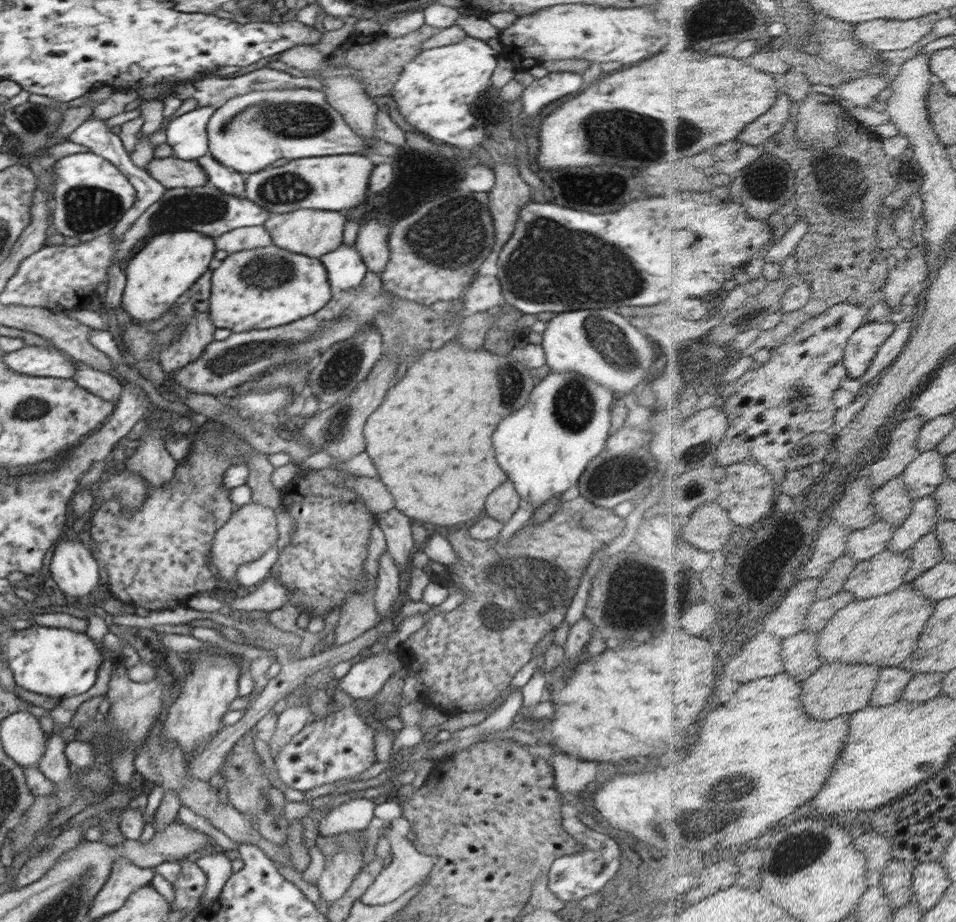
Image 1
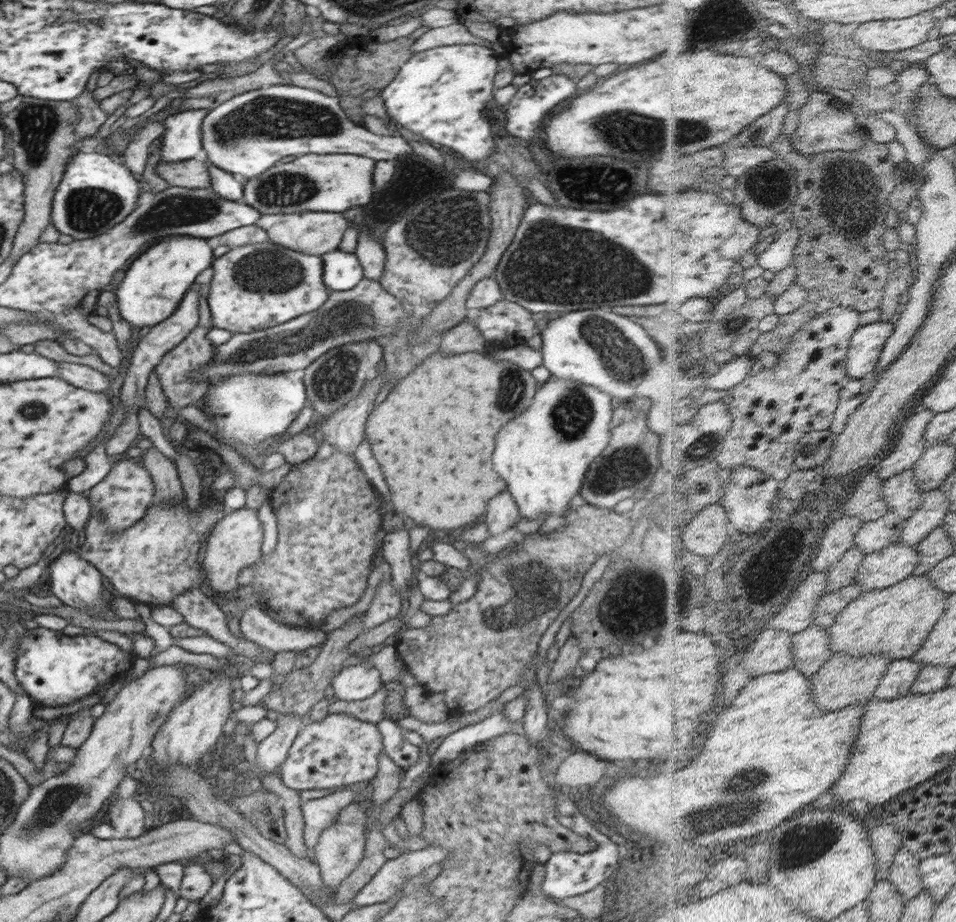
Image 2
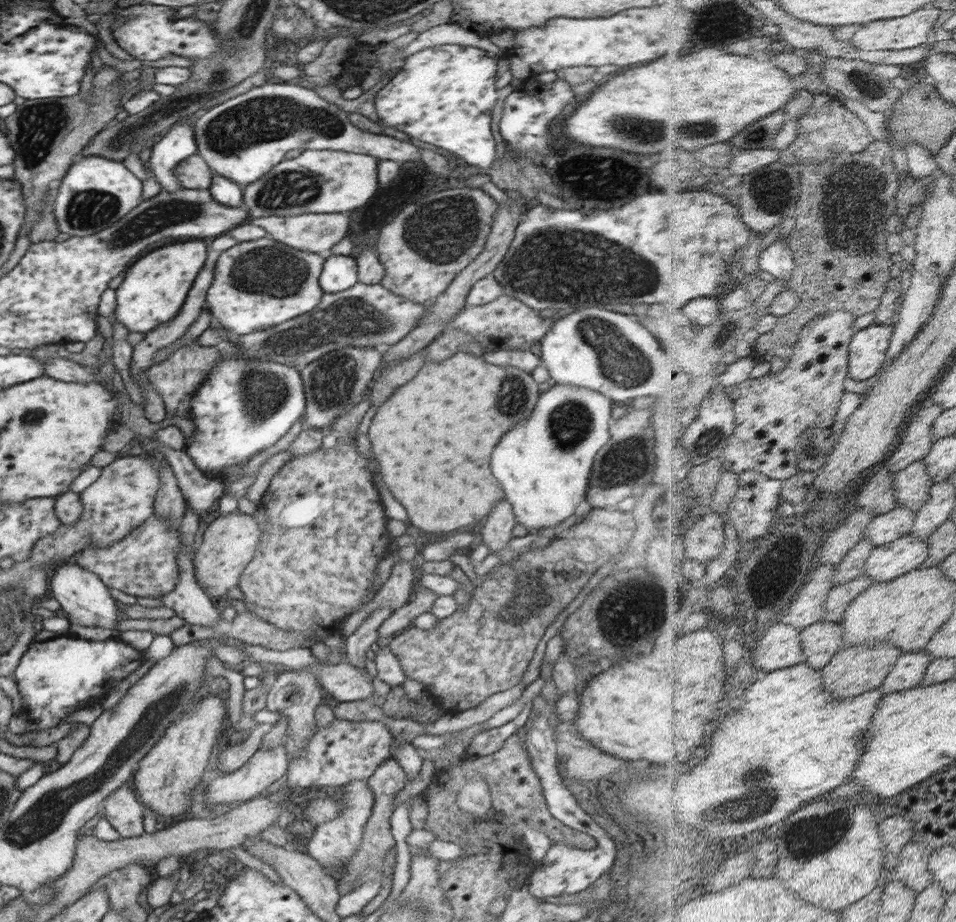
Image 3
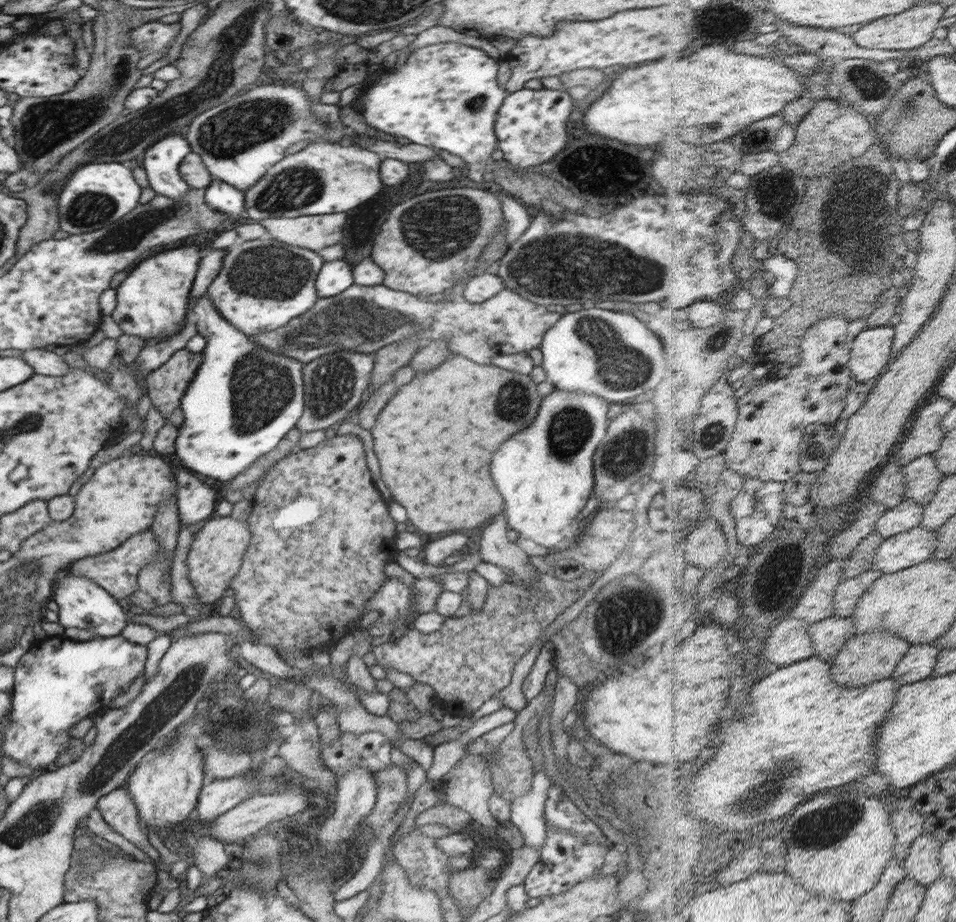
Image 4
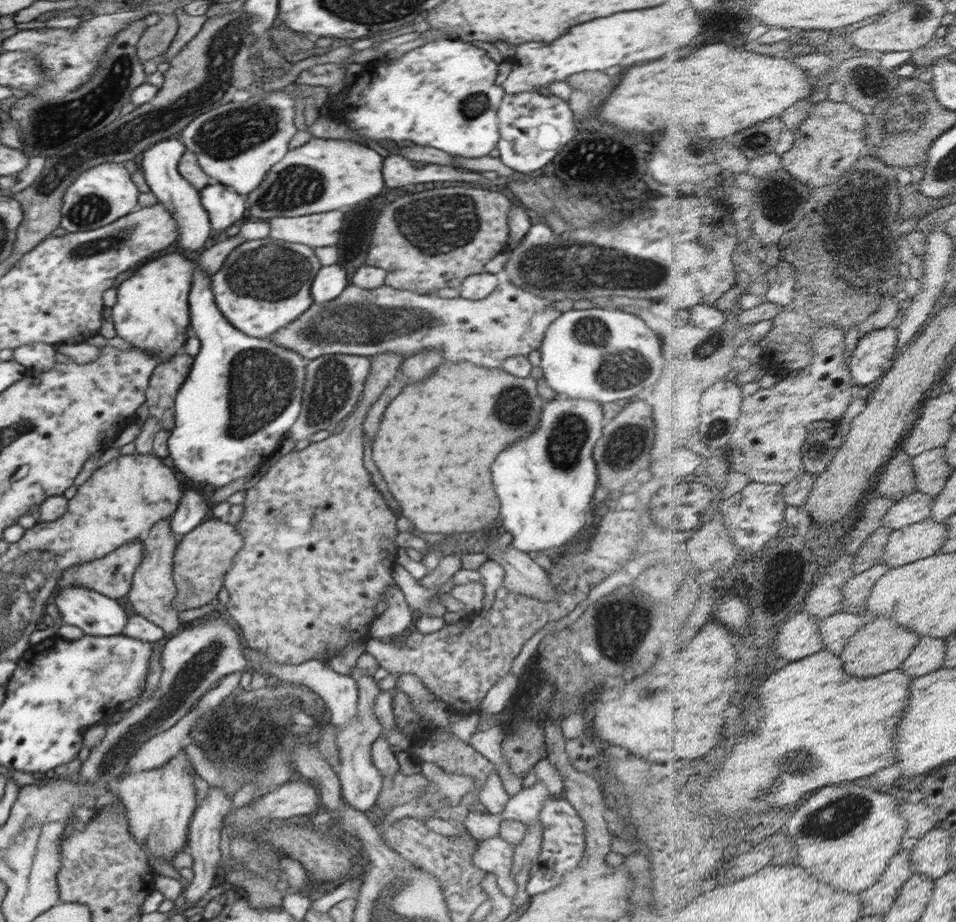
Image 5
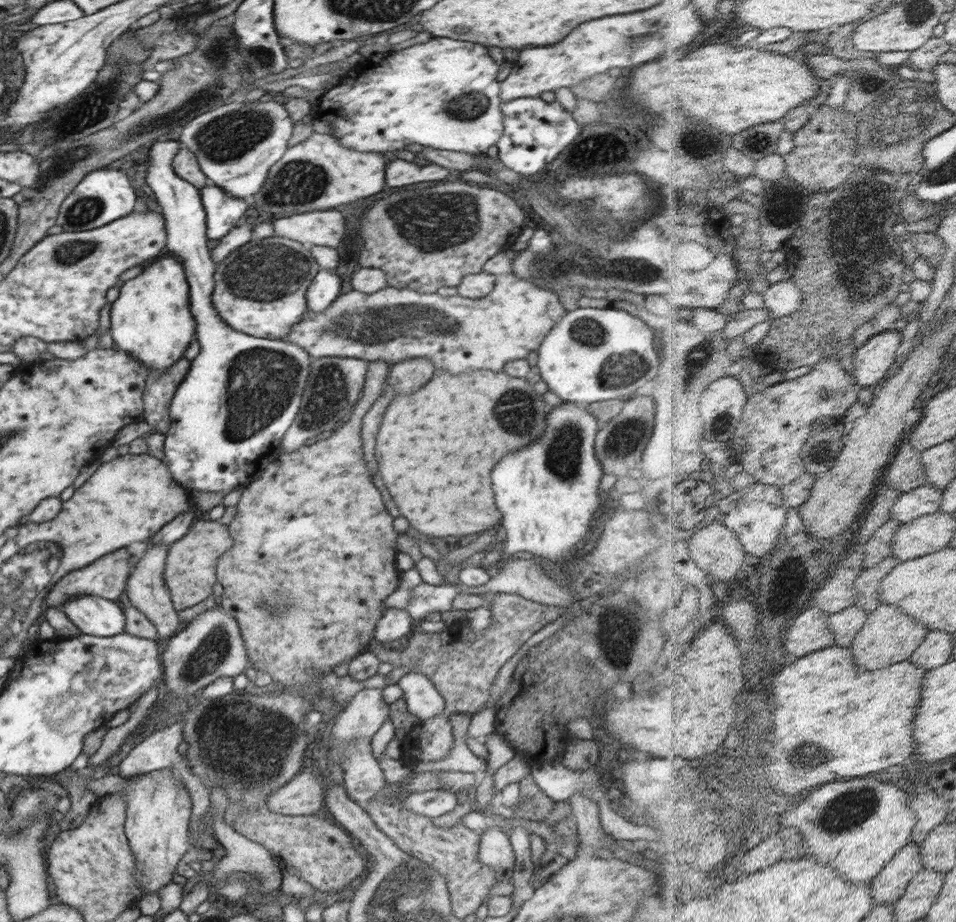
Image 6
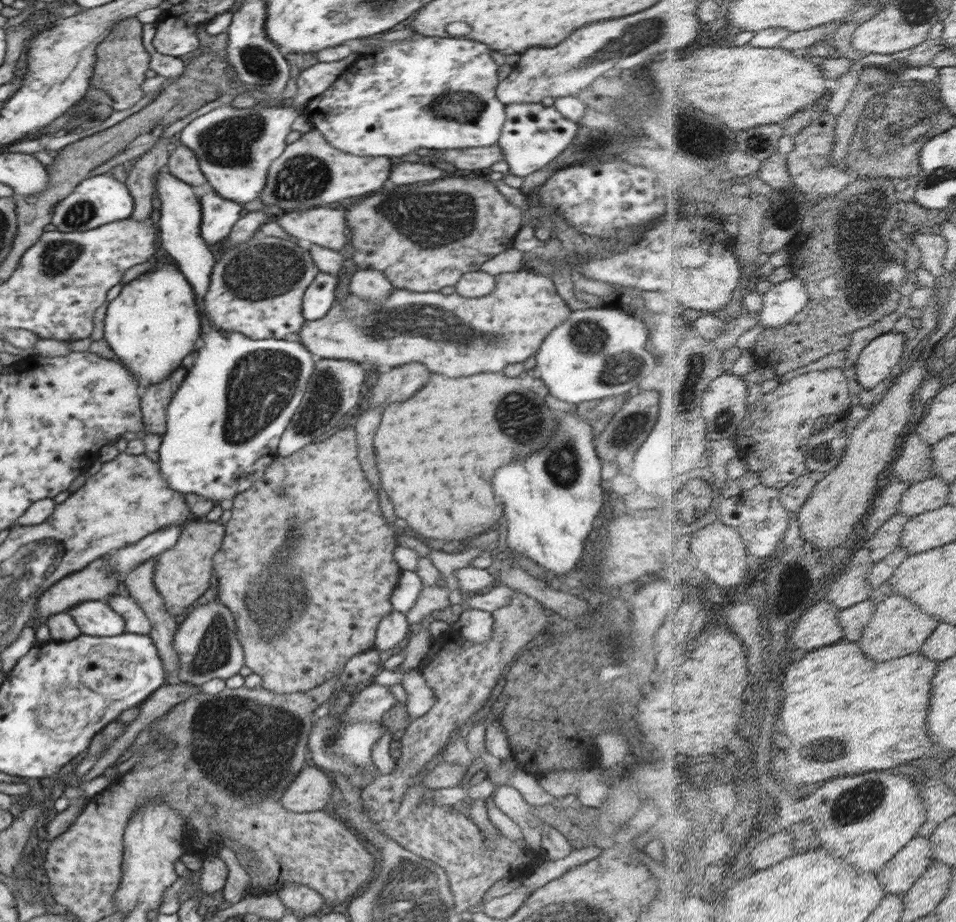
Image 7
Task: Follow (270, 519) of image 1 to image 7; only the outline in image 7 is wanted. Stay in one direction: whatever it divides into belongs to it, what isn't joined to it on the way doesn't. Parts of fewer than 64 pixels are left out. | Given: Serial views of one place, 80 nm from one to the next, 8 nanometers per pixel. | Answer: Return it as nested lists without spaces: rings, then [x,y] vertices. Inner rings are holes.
[[[191,519],[184,525],[177,543],[157,557],[154,584],[165,600],[170,614],[182,615],[185,608],[193,604],[210,588],[213,574],[213,556],[222,548],[225,525]]]

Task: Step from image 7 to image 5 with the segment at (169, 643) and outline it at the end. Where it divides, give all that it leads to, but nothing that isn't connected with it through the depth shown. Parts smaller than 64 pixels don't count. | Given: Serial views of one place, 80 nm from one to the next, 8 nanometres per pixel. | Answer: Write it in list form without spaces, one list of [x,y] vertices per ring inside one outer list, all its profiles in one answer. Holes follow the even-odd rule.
[[[171,516],[163,518],[147,532],[142,542],[145,555],[135,570],[128,600],[134,613],[146,618],[150,623],[162,628],[167,637],[172,636],[181,624],[178,611],[172,609],[171,602],[177,595],[177,586],[173,579],[173,558],[179,539],[172,532]]]

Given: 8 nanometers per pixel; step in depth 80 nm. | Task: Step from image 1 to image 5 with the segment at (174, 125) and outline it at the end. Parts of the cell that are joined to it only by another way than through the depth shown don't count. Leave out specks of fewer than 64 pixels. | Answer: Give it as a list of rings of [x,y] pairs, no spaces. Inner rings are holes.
[[[175,136],[170,139],[158,142],[146,149],[142,159],[142,171],[145,182],[155,194],[158,203],[162,203],[168,210],[173,212],[177,220],[179,235],[176,241],[178,248],[185,250],[187,254],[200,254],[206,240],[210,238],[212,225],[208,211],[201,205],[199,191],[194,188],[178,170],[179,160],[187,151],[181,140]]]

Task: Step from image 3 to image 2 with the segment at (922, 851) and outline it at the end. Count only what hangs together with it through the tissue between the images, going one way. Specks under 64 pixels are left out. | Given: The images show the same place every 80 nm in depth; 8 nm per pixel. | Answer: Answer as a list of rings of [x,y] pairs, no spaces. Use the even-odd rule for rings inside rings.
[[[901,849],[895,856],[889,879],[894,882],[896,889],[905,894],[908,901],[916,898],[925,890],[921,878],[923,862],[921,856],[908,851],[908,849]]]

